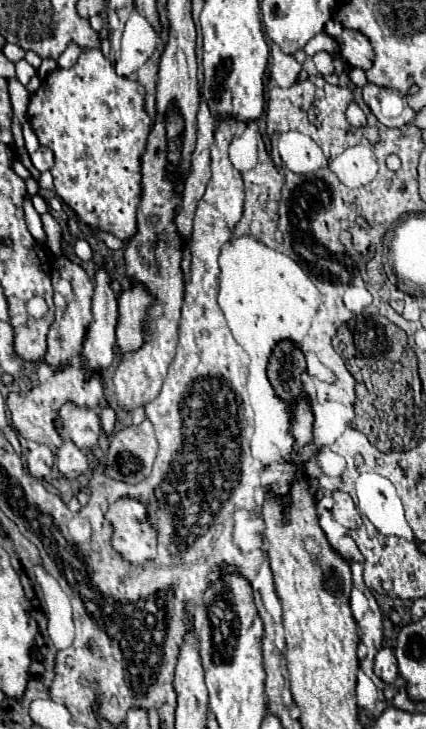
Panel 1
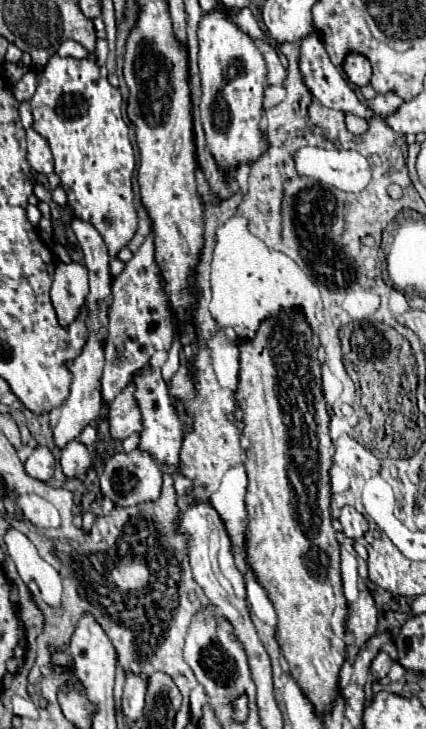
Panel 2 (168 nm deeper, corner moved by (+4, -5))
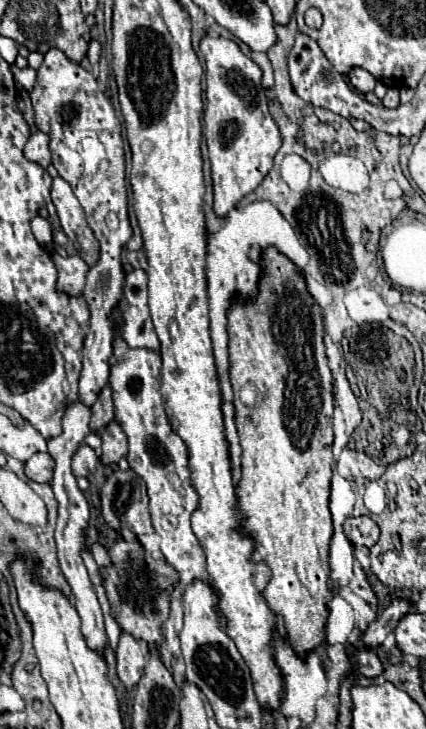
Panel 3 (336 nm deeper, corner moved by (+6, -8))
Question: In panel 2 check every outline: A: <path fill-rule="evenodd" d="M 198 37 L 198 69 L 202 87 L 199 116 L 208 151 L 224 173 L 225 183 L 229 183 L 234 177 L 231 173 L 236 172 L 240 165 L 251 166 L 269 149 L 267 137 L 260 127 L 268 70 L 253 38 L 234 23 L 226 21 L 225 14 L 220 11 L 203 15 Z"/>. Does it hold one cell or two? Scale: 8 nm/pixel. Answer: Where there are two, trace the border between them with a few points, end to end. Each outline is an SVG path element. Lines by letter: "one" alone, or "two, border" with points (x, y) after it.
A: one

